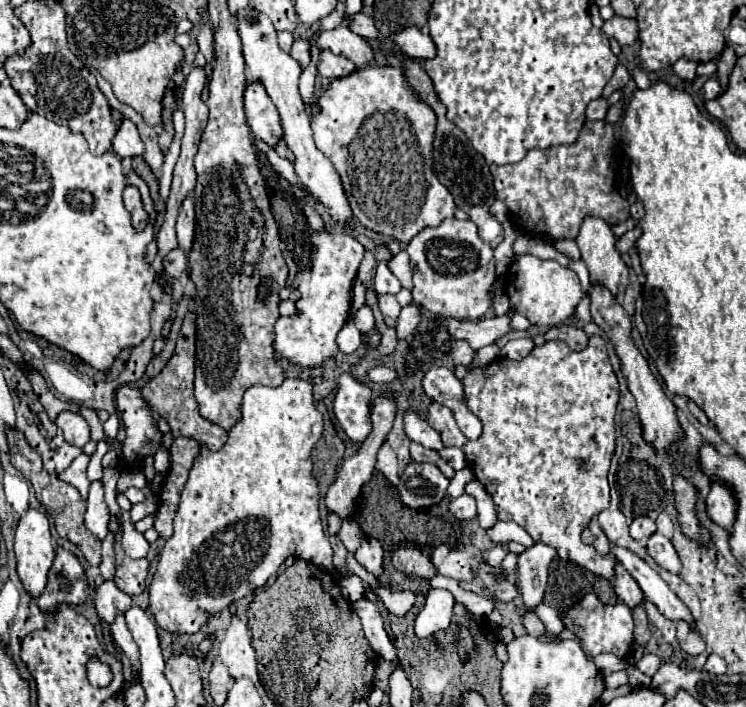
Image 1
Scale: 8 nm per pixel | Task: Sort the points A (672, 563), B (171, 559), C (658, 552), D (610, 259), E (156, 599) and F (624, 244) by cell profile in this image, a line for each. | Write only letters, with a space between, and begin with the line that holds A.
A C
B E
D
F

